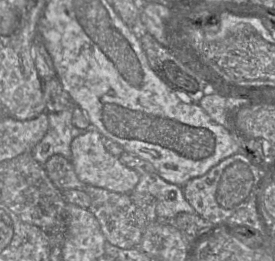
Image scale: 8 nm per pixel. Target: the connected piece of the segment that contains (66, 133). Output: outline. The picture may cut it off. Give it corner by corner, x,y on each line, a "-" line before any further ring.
73,108
61,112
47,113
49,127
47,133
32,149
33,158
42,166
53,155
62,155
72,161
71,142
87,129
79,129
72,123

